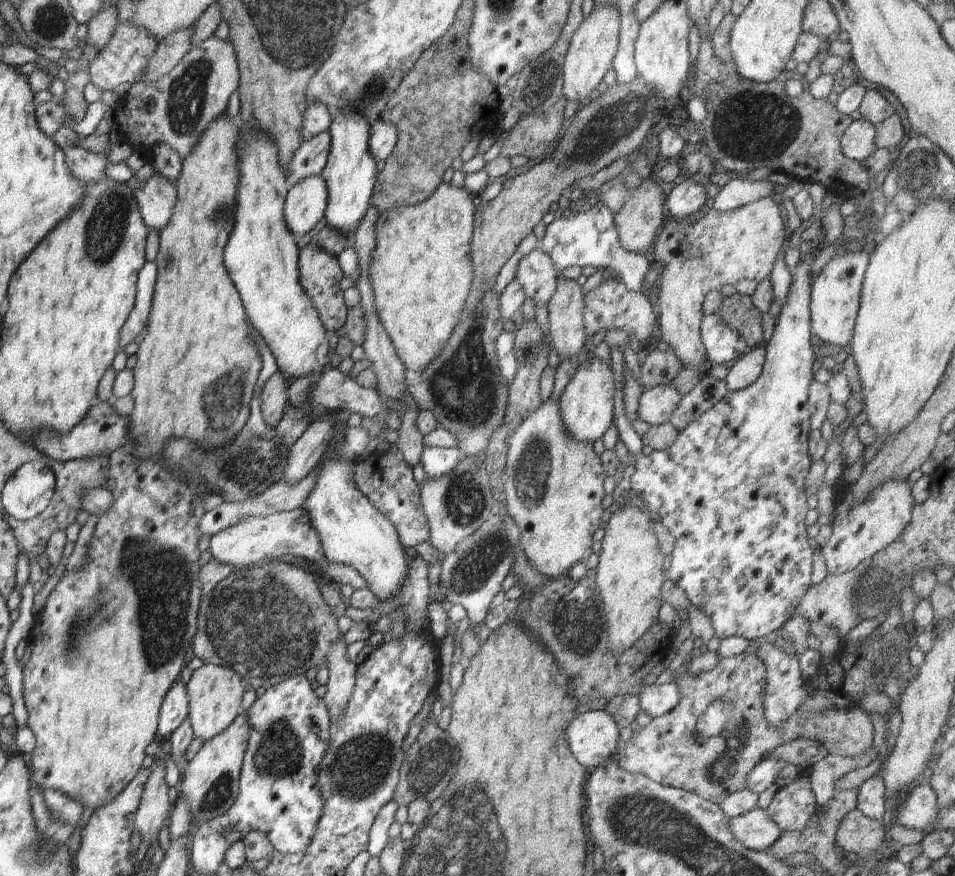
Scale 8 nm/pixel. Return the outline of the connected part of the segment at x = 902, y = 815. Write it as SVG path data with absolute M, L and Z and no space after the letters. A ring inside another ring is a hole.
M927 780L920 781L906 795L895 813L896 822L905 828L930 829L937 821L939 806L935 791Z

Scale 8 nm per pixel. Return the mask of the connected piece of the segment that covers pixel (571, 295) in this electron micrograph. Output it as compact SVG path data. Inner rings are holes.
M558 276L554 294L547 304L551 345L563 360L576 357L586 340L583 290L578 283Z

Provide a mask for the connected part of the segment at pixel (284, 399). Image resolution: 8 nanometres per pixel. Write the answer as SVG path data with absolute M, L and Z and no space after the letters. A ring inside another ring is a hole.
M273 374L261 390L261 413L270 426L276 426L288 406L288 386L285 374Z

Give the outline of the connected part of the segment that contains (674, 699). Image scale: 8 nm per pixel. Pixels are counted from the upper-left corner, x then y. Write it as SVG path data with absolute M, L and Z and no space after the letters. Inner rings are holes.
M674 682L642 686L639 692L639 705L652 718L669 713L680 700L678 687Z

